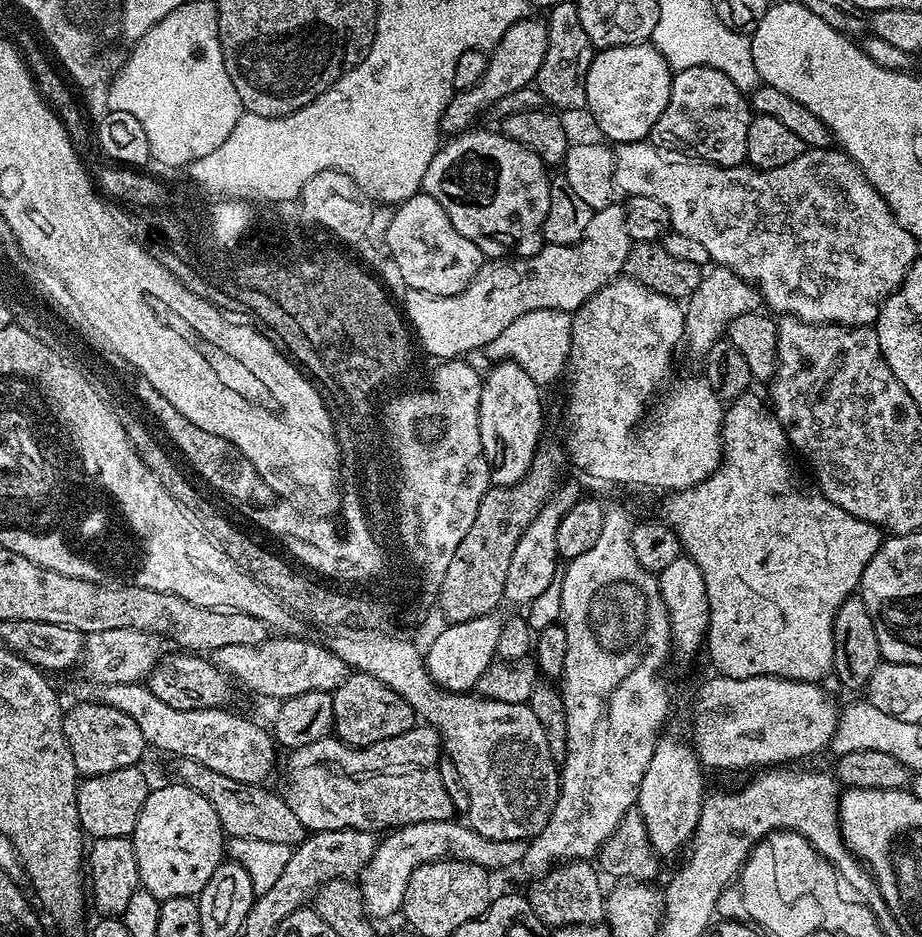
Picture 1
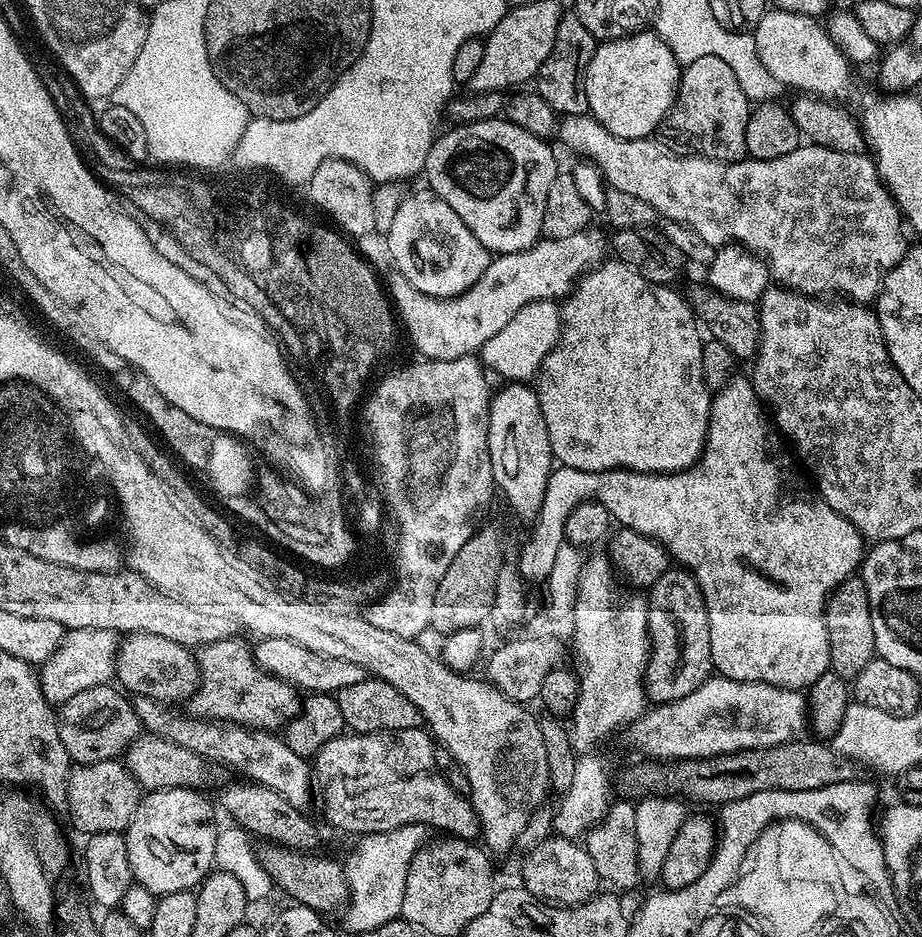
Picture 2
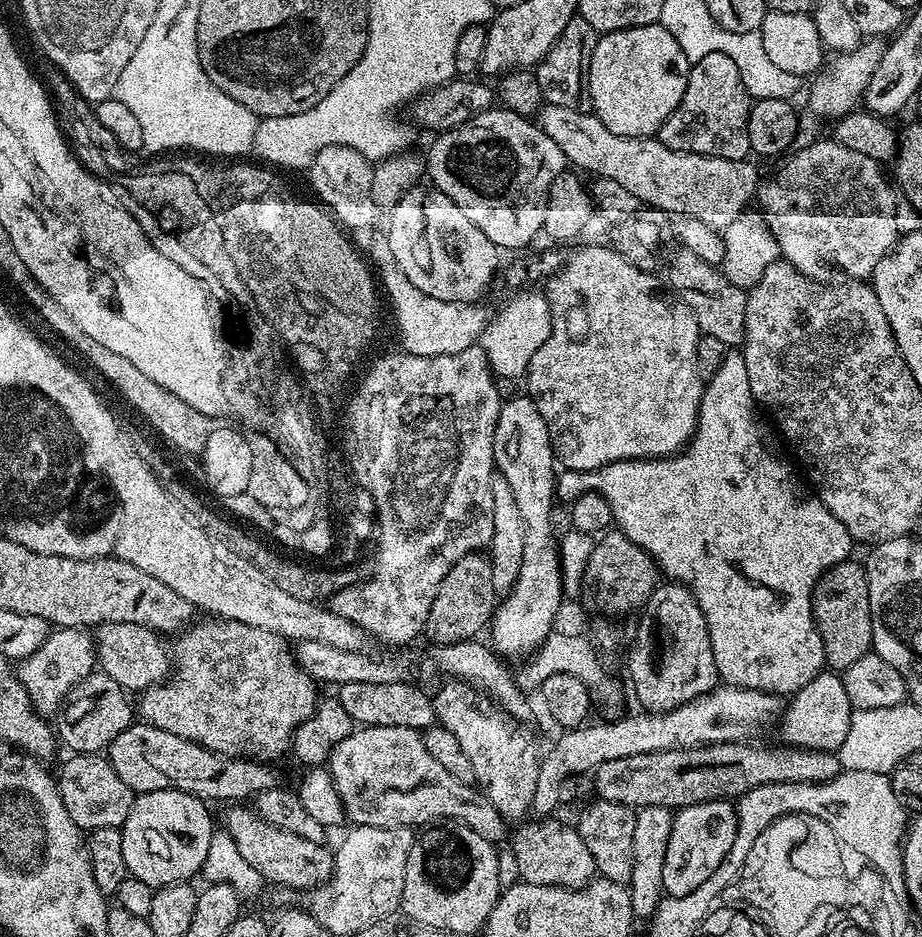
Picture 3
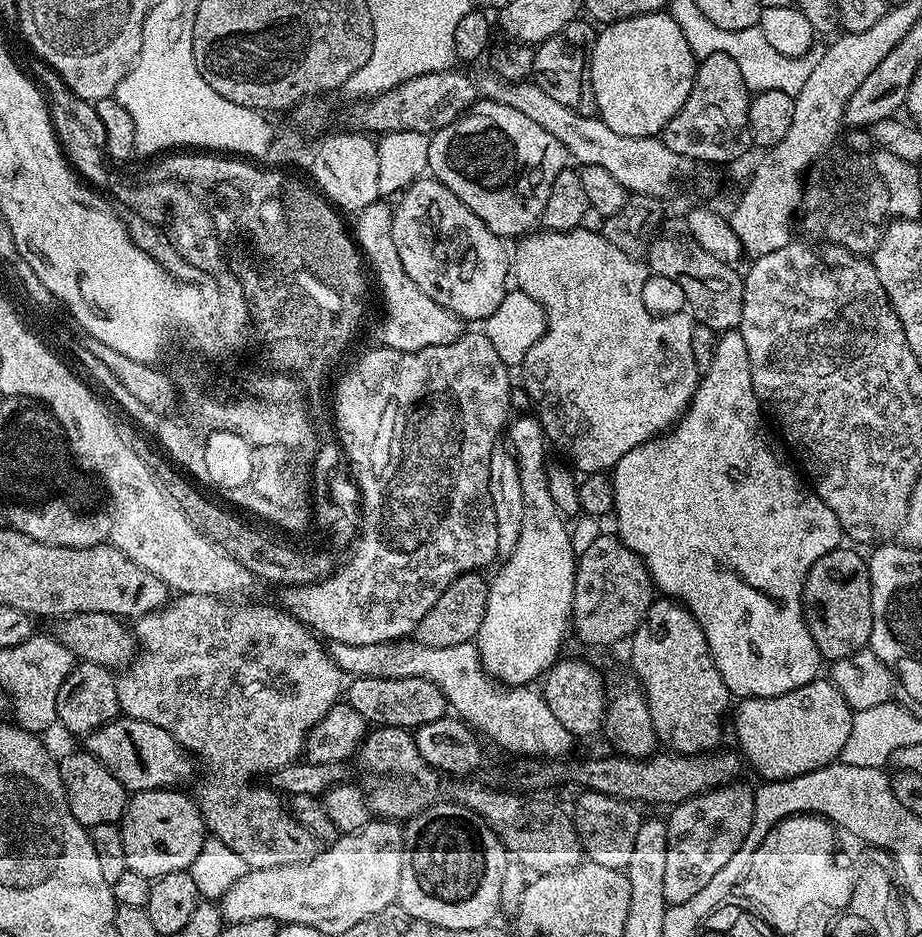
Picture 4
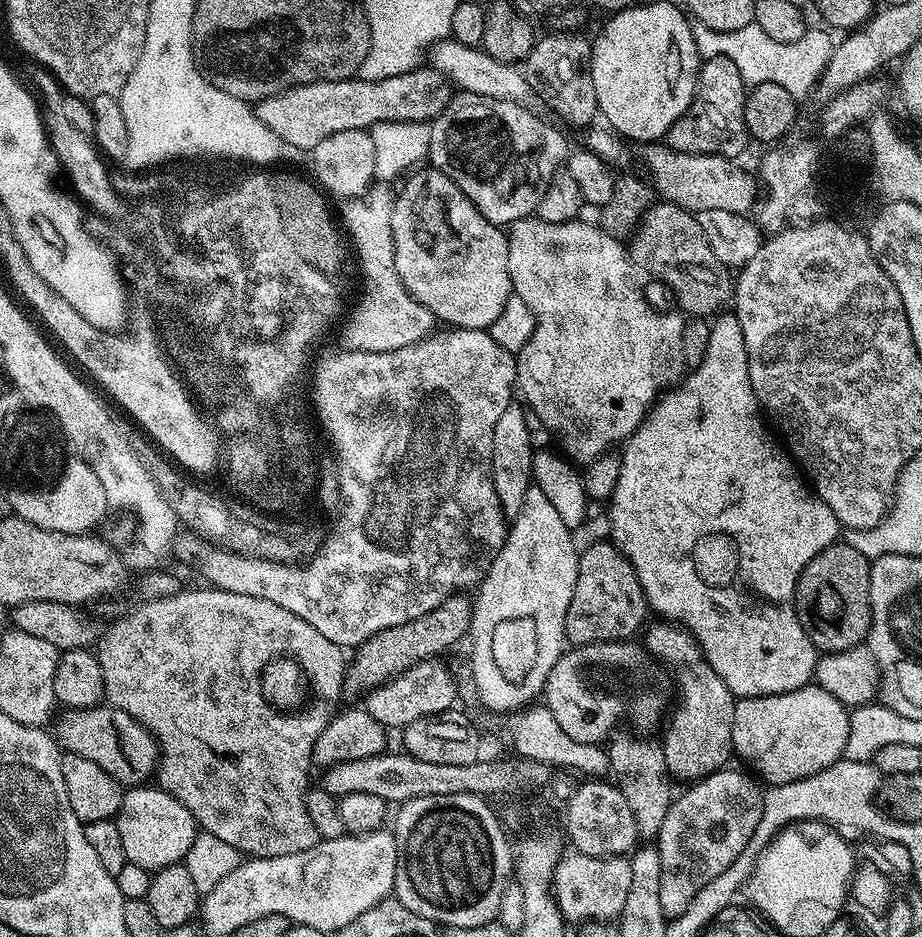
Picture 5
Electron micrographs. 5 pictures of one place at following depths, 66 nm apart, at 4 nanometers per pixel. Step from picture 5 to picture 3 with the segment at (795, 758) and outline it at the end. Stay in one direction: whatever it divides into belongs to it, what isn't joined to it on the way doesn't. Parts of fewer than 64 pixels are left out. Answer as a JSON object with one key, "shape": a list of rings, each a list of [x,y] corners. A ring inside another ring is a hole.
{"shape":[[[832,670],[820,672],[802,690],[793,693],[788,703],[778,726],[785,745],[833,753],[839,751],[850,730],[850,718],[854,711],[839,673]]]}

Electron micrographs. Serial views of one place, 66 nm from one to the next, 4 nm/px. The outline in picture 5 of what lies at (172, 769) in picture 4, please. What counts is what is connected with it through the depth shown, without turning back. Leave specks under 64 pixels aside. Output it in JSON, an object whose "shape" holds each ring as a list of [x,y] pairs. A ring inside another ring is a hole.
{"shape":[[[111,706],[69,708],[59,713],[54,736],[64,752],[90,758],[121,786],[144,786],[153,779],[160,758],[160,745],[130,714]]]}

